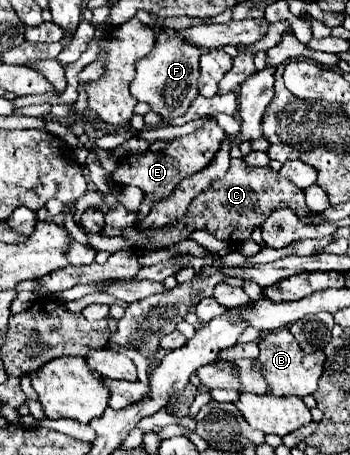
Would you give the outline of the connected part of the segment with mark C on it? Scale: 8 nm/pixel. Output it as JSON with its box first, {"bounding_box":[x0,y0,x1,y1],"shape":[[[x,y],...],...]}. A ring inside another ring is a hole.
{"bounding_box":[122,158,320,250],"shape":[[[242,158],[230,160],[230,170],[226,172],[224,178],[220,178],[218,182],[212,182],[208,186],[208,190],[204,190],[202,194],[198,194],[198,198],[194,198],[194,202],[188,206],[186,214],[182,218],[178,218],[178,222],[164,226],[164,228],[150,228],[150,230],[142,230],[138,228],[138,224],[122,230],[124,238],[130,238],[134,242],[142,242],[142,250],[158,250],[158,248],[168,248],[172,244],[178,244],[180,240],[186,240],[192,236],[192,232],[196,230],[204,230],[216,238],[220,238],[226,244],[236,244],[236,242],[244,242],[252,236],[252,232],[262,226],[262,222],[268,218],[268,214],[276,208],[280,208],[280,204],[286,202],[288,208],[294,210],[296,216],[300,218],[316,218],[320,214],[312,214],[304,202],[304,192],[300,188],[296,188],[290,180],[284,180],[278,176],[276,170],[272,168],[256,168],[246,164]]]}

